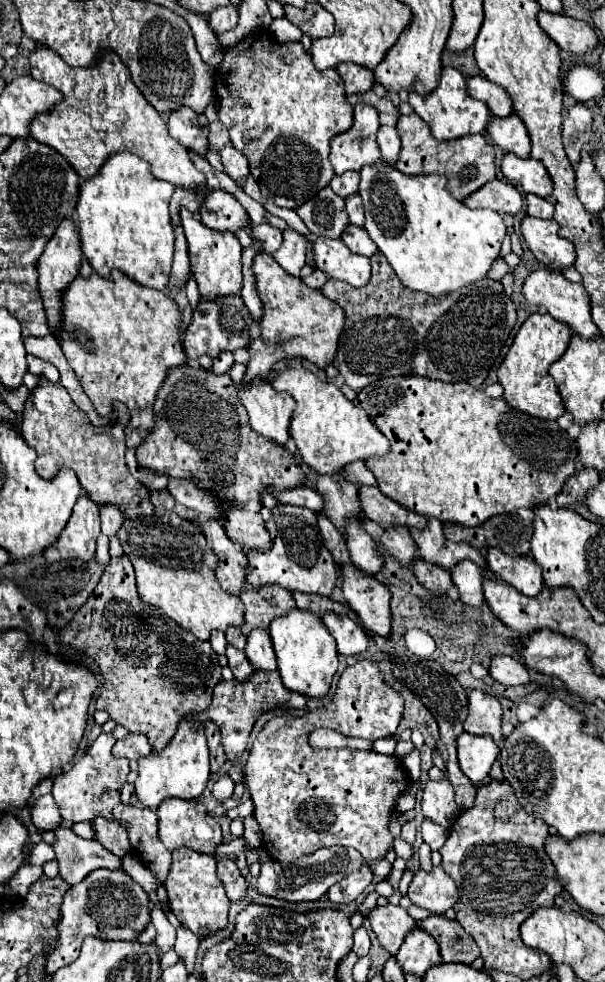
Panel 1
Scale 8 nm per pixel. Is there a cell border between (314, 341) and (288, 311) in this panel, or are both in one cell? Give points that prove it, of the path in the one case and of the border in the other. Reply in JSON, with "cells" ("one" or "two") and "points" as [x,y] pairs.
{"cells":"one","points":[[305,323]]}

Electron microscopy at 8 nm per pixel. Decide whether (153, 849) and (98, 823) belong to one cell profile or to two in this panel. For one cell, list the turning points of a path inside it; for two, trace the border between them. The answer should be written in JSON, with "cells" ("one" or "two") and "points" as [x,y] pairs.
{"cells":"two","points":[[117,822],[125,826],[125,828],[128,830],[128,837],[131,843],[130,855]]}

